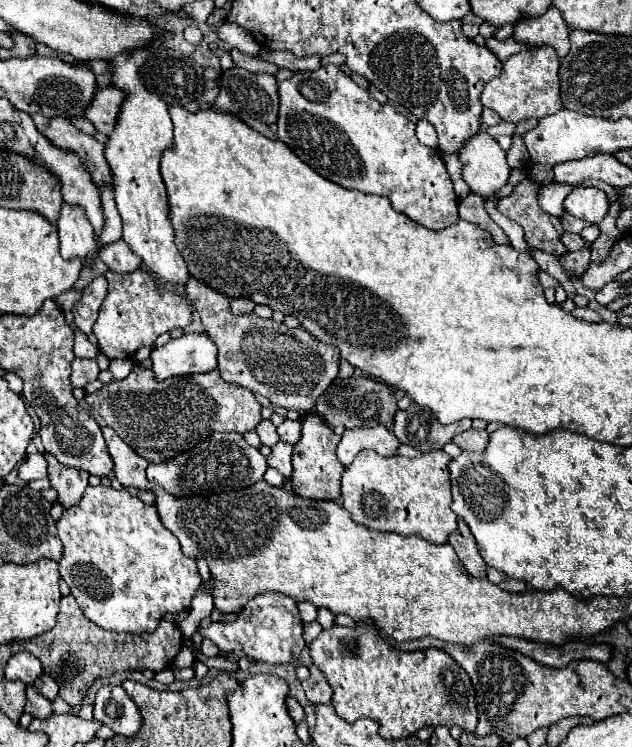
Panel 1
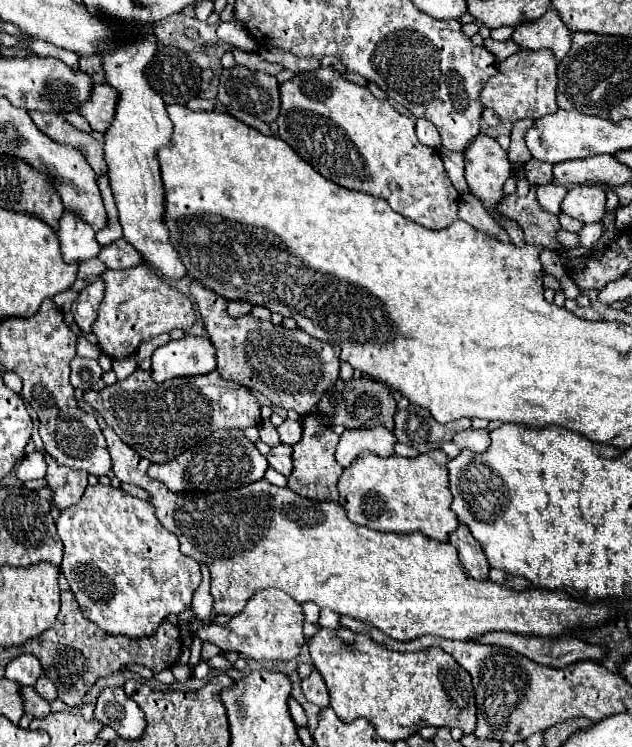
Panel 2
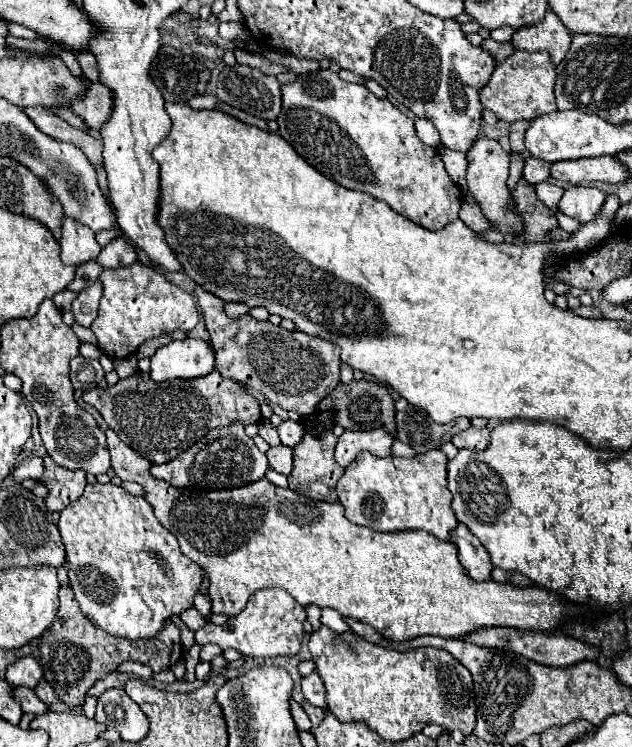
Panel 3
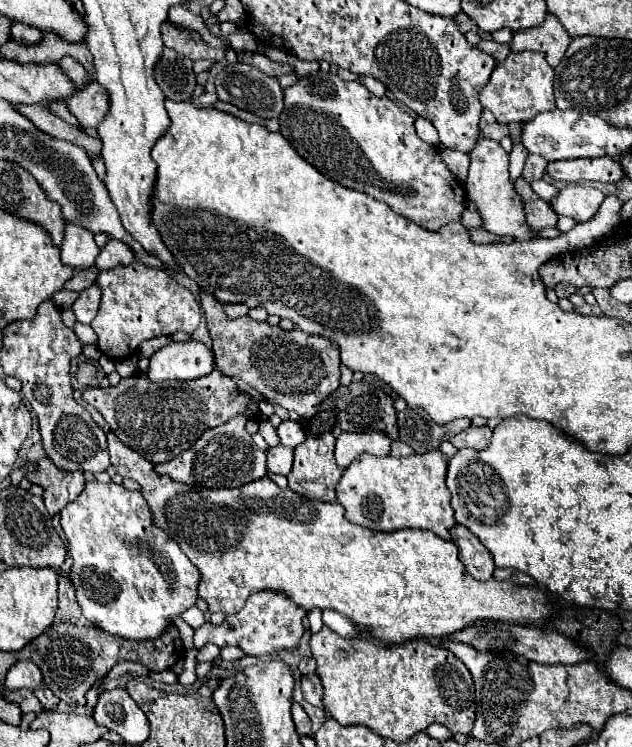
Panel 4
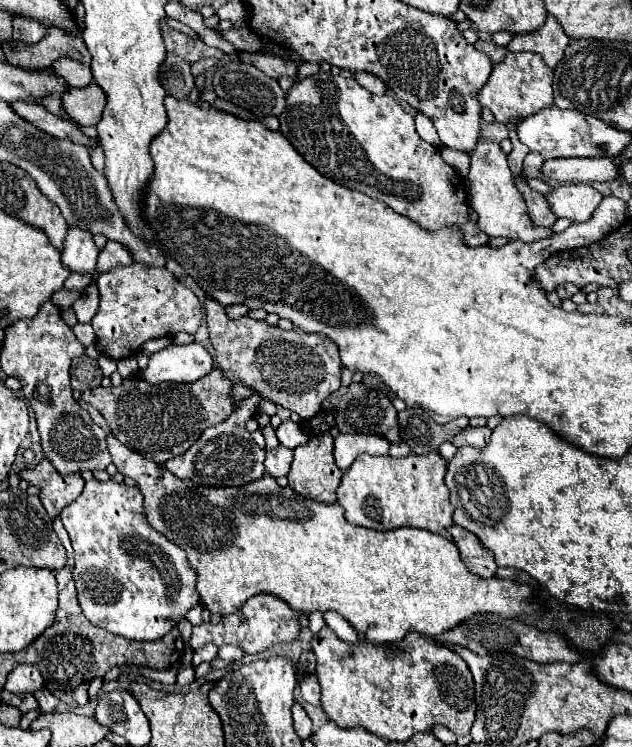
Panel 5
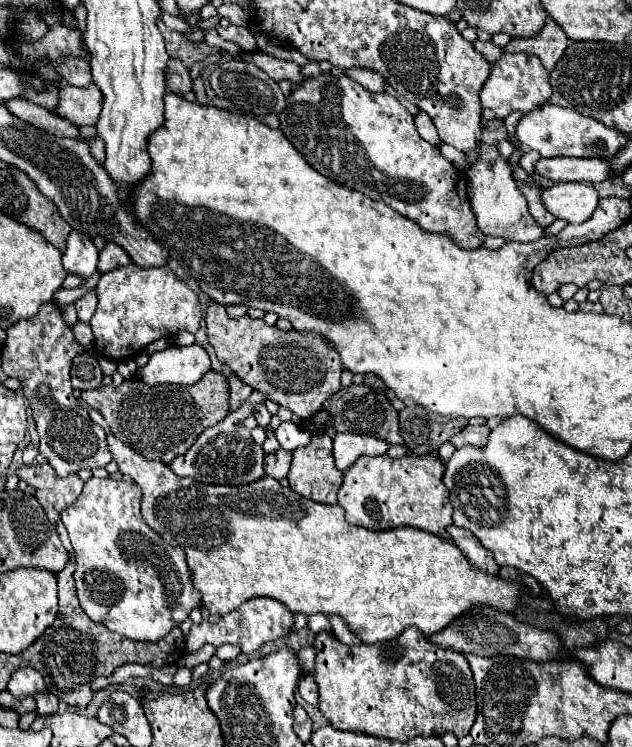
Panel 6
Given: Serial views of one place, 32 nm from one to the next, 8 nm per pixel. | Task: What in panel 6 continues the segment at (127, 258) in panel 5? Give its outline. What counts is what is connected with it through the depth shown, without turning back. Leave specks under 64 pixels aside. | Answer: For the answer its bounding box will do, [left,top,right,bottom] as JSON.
[98,242,132,272]

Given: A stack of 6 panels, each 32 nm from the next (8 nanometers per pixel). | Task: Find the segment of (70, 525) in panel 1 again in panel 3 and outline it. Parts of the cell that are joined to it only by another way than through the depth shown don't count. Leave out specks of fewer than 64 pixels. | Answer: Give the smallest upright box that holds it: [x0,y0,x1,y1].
[58,484,202,640]

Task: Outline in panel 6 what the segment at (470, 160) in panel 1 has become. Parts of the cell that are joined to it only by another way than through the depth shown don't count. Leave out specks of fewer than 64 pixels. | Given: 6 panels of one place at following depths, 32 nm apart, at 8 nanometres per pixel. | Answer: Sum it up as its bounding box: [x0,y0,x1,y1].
[466,142,546,242]

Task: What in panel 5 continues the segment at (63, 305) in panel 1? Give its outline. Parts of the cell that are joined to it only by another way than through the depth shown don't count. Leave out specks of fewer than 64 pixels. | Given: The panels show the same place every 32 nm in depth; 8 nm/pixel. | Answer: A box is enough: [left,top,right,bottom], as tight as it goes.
[52,288,80,310]

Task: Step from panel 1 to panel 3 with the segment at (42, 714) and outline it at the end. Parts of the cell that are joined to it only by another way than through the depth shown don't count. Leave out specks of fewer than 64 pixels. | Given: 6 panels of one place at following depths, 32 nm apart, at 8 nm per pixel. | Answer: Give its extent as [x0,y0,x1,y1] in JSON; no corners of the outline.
[14,688,48,716]

